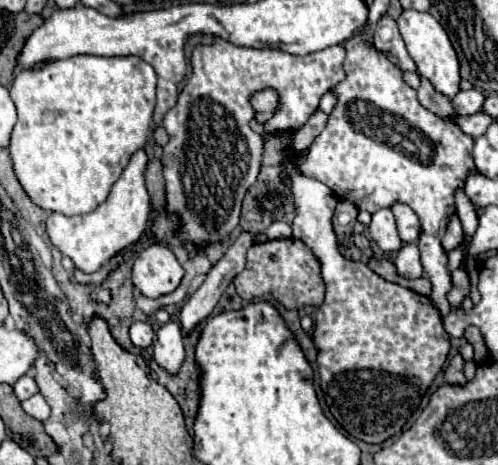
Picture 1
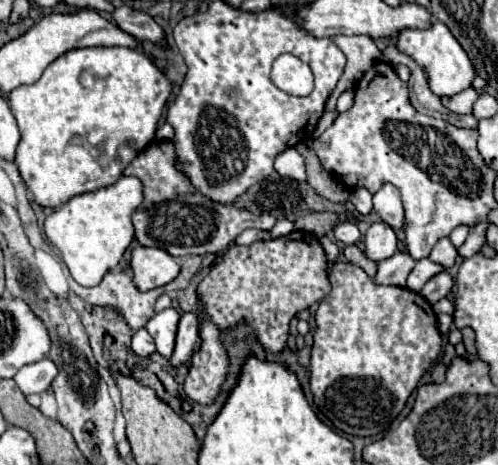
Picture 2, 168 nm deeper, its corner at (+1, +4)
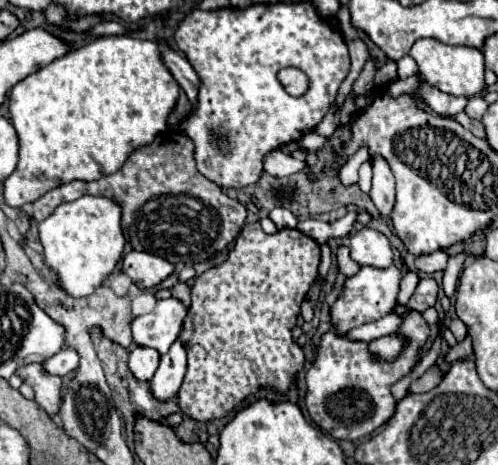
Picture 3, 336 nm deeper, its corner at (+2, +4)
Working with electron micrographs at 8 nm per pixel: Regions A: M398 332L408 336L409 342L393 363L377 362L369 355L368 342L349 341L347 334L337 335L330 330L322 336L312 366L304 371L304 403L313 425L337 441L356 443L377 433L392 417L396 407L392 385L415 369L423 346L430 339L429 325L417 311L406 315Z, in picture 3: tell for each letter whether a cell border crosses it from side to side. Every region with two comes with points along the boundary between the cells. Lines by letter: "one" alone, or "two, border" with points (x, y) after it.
A: one

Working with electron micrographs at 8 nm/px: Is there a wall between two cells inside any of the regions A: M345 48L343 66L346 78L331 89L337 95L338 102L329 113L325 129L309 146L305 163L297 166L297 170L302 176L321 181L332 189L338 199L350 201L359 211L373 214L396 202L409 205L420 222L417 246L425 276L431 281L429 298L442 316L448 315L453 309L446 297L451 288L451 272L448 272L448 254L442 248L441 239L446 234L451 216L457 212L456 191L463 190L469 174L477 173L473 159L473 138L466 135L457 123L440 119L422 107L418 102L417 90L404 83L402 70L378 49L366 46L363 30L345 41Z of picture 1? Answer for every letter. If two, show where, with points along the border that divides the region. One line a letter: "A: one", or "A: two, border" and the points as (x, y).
A: one

